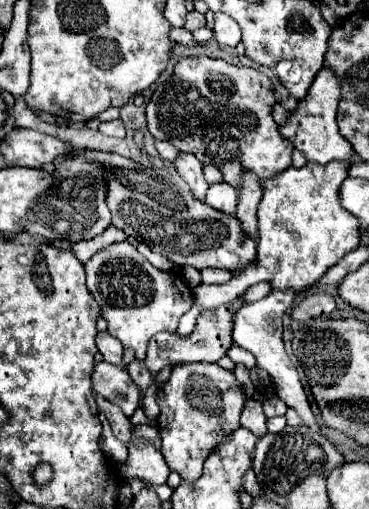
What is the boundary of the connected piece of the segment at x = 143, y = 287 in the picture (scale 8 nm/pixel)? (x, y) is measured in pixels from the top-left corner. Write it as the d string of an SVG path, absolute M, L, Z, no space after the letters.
M127 240L115 242L97 252L87 264L87 288L107 320L107 332L117 338L125 348L133 348L139 360L145 358L147 342L157 332L175 332L179 318L191 308L191 288L183 278L171 272L157 270L141 256Z

